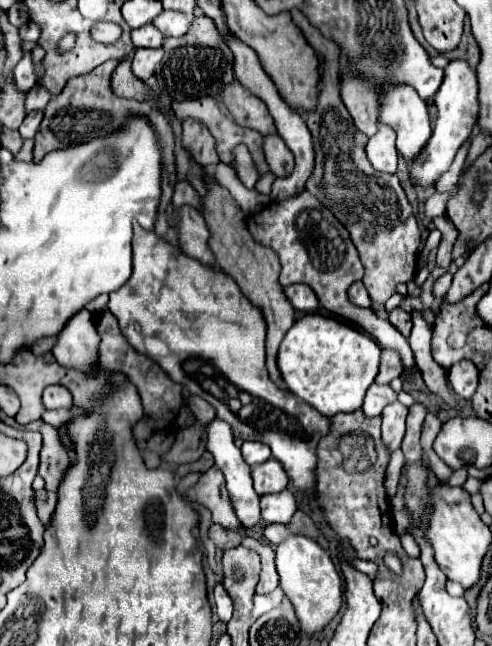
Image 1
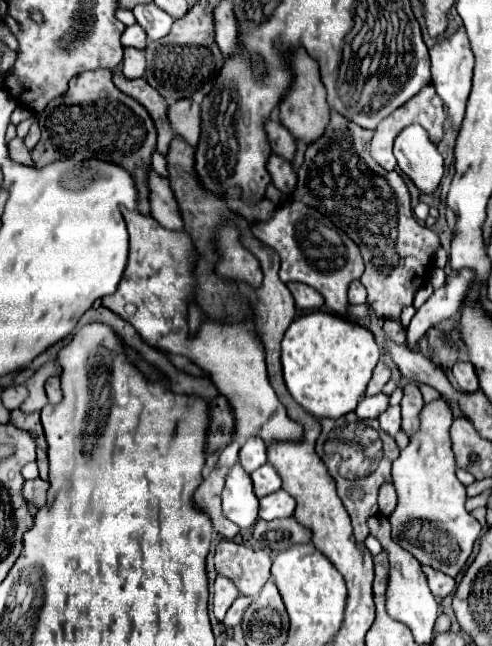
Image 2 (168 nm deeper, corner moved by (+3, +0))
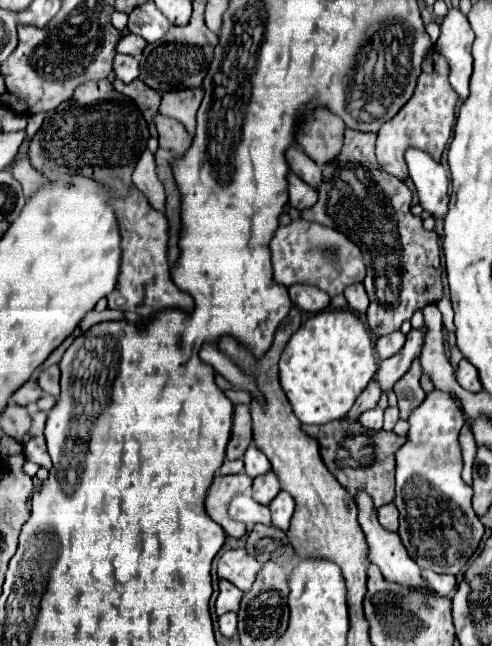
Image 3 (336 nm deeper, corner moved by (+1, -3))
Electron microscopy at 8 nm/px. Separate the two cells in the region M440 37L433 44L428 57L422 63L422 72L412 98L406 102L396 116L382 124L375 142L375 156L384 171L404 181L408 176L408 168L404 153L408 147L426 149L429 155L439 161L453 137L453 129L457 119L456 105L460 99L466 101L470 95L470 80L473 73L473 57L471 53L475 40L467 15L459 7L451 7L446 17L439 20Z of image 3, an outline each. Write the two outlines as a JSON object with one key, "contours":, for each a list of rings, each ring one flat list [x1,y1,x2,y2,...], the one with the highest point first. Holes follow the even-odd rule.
{"contours":[[[451,7,446,17,439,20,440,37,433,44,437,55,443,56,449,65,449,84,458,99,466,101,470,95,470,80,473,73,471,53,475,40,467,15,459,7]],[[431,49,422,63,422,72,412,98,406,102,396,116,382,124,375,142,375,156,384,171,404,181,408,176,408,168,404,153,408,147,426,149,429,155,439,161,453,137,453,129,457,119,456,105,458,95,449,84,449,65,443,56]]]}

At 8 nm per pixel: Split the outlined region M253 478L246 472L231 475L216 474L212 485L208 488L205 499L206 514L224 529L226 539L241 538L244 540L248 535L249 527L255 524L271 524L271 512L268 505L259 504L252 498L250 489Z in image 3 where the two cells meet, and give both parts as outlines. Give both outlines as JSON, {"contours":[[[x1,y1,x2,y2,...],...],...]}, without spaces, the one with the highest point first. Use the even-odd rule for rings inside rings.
{"contours":[[[246,472,231,475,216,474,208,488,205,499,206,514,224,529,226,539,241,538,248,535,249,526,233,521,228,514,229,501,236,493,250,492,253,478]],[[236,493,229,501,228,514,233,521,238,521,249,527,255,524,271,524,271,512,268,505,259,504,251,493]]]}

